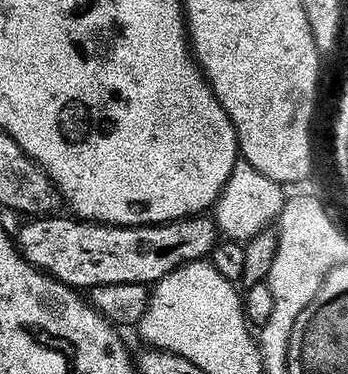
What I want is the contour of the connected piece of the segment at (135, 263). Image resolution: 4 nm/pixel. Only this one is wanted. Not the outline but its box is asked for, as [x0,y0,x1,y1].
[17,216,219,290]

